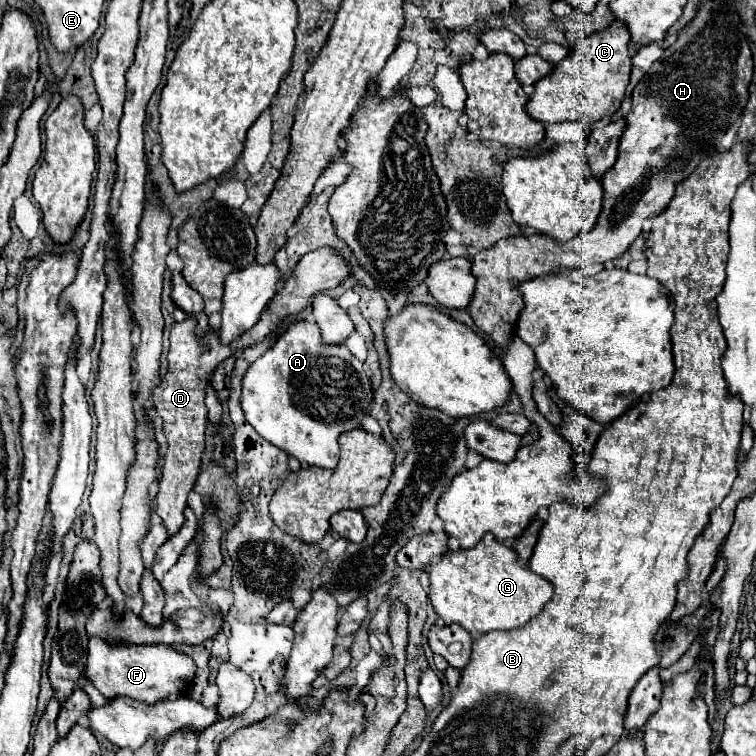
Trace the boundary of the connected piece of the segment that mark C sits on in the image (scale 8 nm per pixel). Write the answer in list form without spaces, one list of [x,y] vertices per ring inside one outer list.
[[[609,26],[578,40],[565,60],[555,64],[553,72],[535,86],[535,94],[527,102],[527,112],[539,122],[565,122],[581,120],[593,124],[605,116],[613,116],[631,76],[629,30],[625,26]]]

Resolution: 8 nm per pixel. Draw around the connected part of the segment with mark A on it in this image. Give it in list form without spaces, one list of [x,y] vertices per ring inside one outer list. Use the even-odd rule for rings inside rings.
[[[327,294],[313,298],[315,322],[293,322],[243,376],[241,408],[245,420],[267,442],[295,456],[301,464],[335,468],[339,434],[359,428],[371,404],[371,380],[343,342],[353,334],[349,314]],[[321,328],[321,334],[319,334]],[[325,342],[329,344],[325,344]]]

